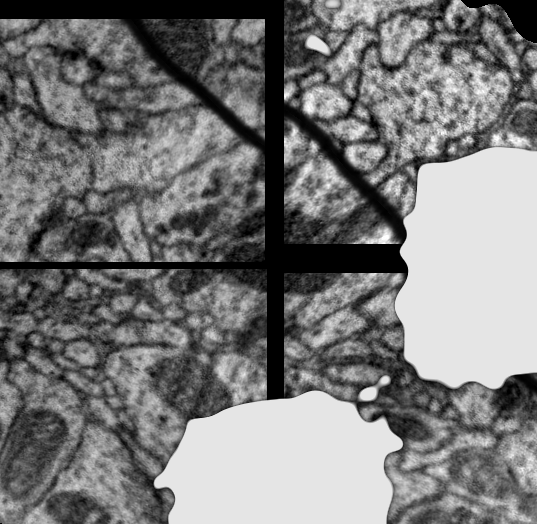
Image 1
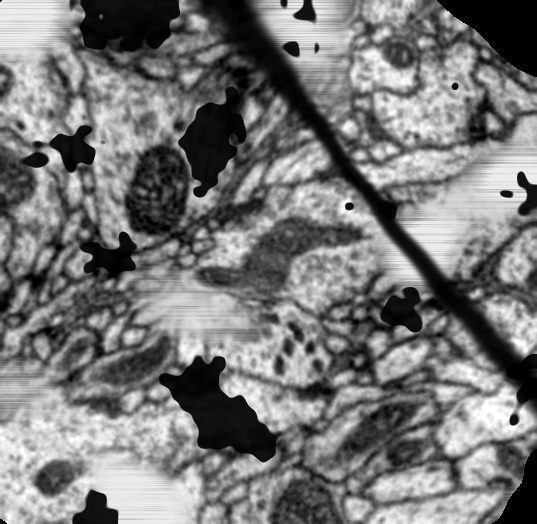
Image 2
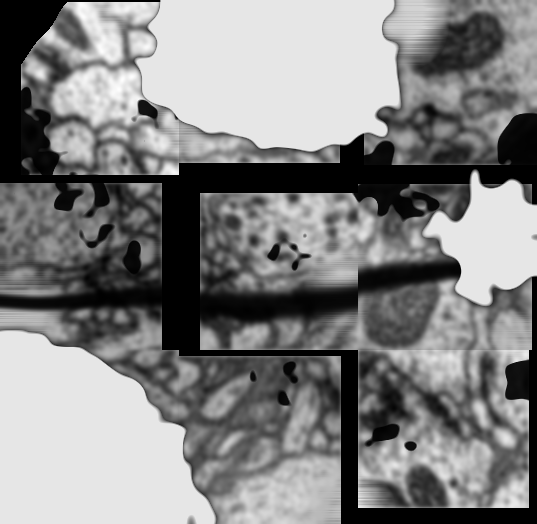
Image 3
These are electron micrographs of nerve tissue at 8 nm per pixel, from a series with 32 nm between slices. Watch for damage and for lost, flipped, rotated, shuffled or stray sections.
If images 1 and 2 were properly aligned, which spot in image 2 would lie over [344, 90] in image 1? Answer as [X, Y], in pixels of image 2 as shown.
[436, 351]

